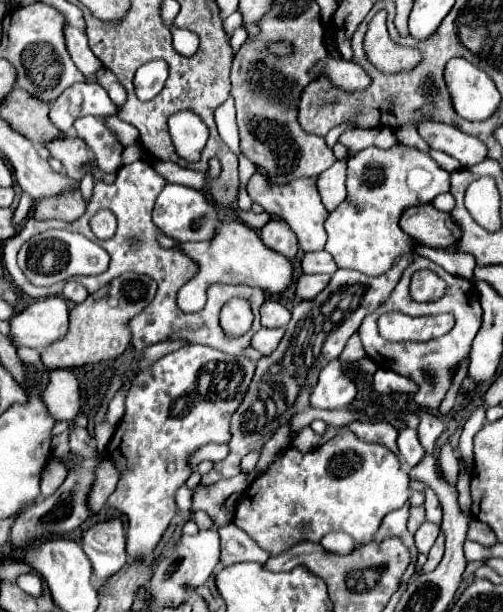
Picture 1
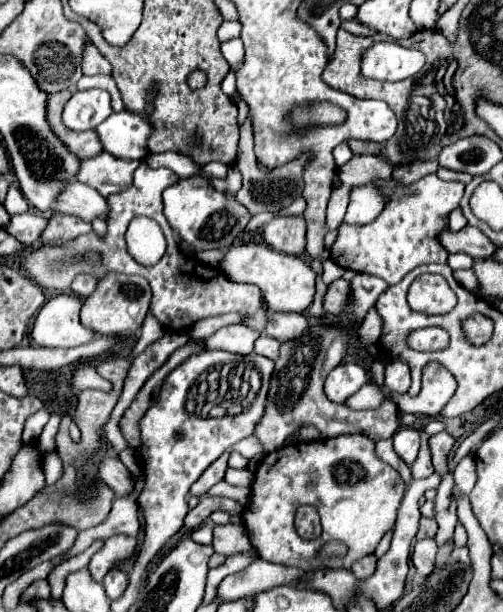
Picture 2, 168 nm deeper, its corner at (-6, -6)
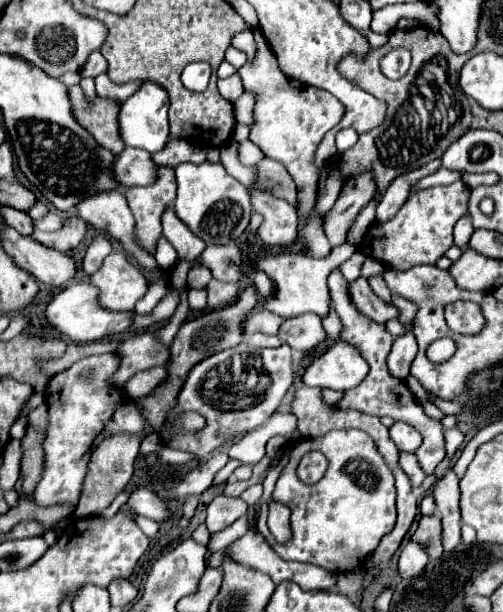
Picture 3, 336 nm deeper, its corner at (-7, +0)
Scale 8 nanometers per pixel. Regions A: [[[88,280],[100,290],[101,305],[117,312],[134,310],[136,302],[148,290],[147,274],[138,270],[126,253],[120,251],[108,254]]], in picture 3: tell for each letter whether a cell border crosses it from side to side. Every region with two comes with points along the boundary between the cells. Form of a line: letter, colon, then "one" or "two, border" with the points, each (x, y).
A: one

